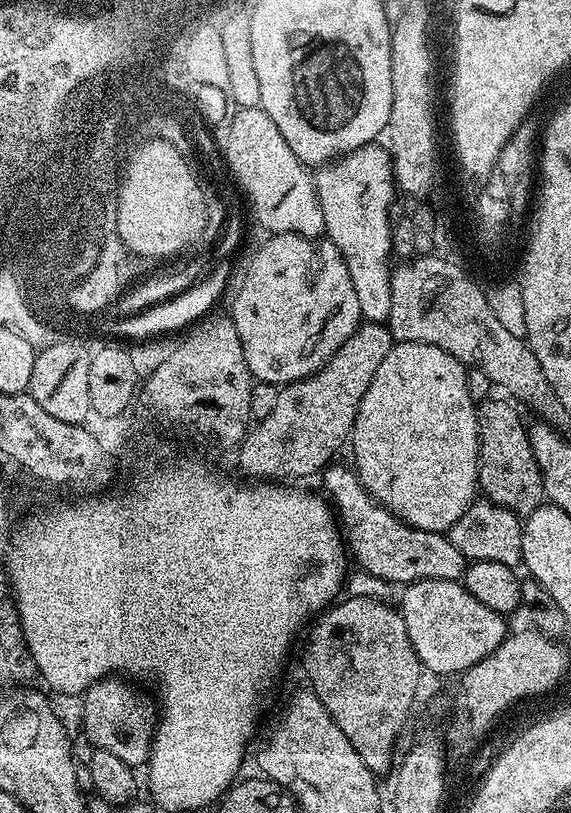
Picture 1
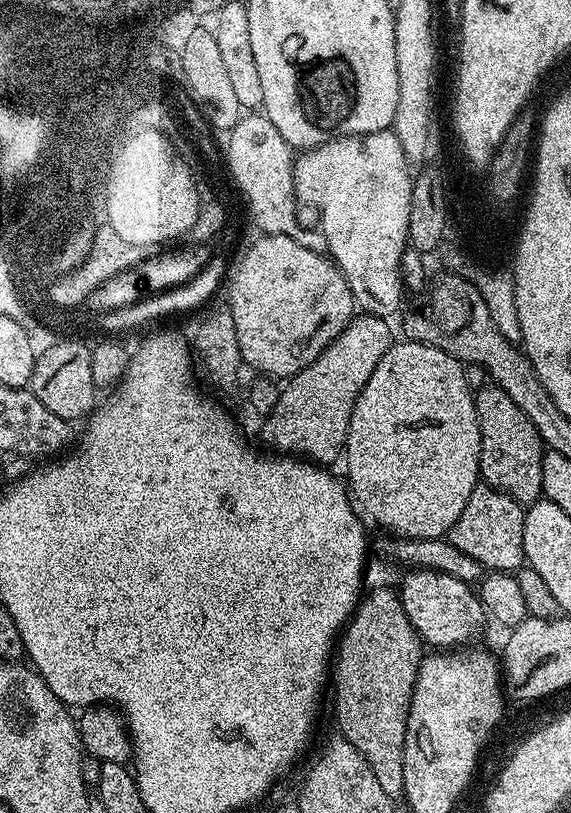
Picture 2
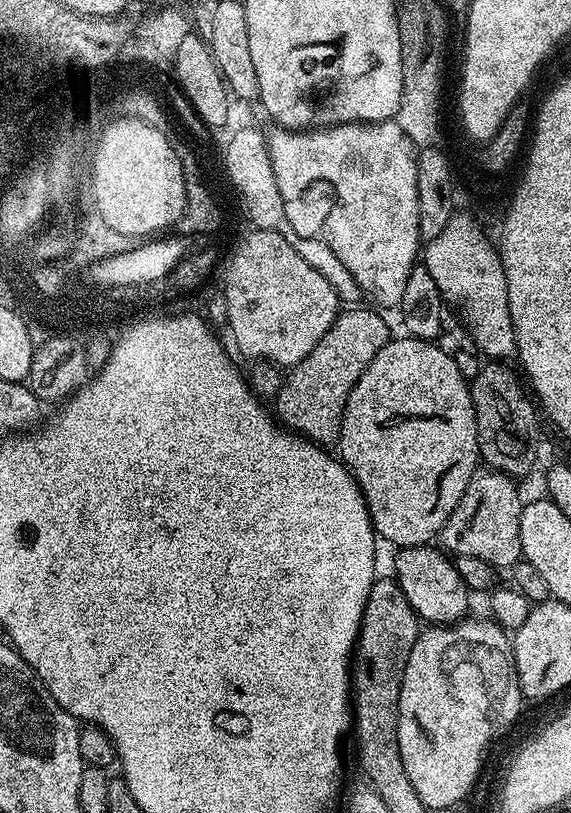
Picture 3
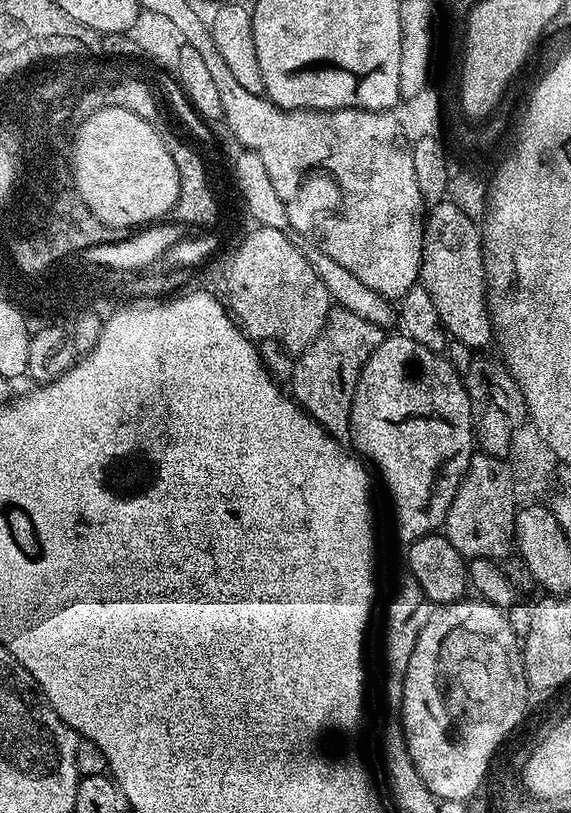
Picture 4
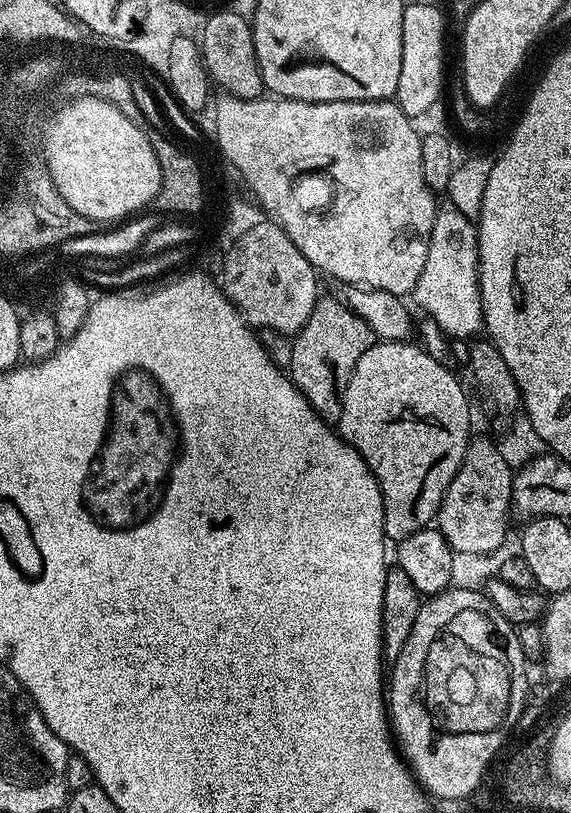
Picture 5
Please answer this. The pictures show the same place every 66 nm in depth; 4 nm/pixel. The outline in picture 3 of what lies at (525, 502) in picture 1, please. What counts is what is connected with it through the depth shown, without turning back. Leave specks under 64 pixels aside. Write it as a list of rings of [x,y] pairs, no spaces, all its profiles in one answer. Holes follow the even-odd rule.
[[[485,363],[480,373],[470,381],[478,430],[478,450],[481,461],[491,471],[504,472],[513,478],[523,478],[534,467],[538,457],[536,451],[536,439],[540,436],[540,424],[536,421],[538,408],[530,399],[529,393],[525,389],[525,393],[520,389],[520,384],[512,377],[511,370],[503,368],[500,364],[503,363]]]

